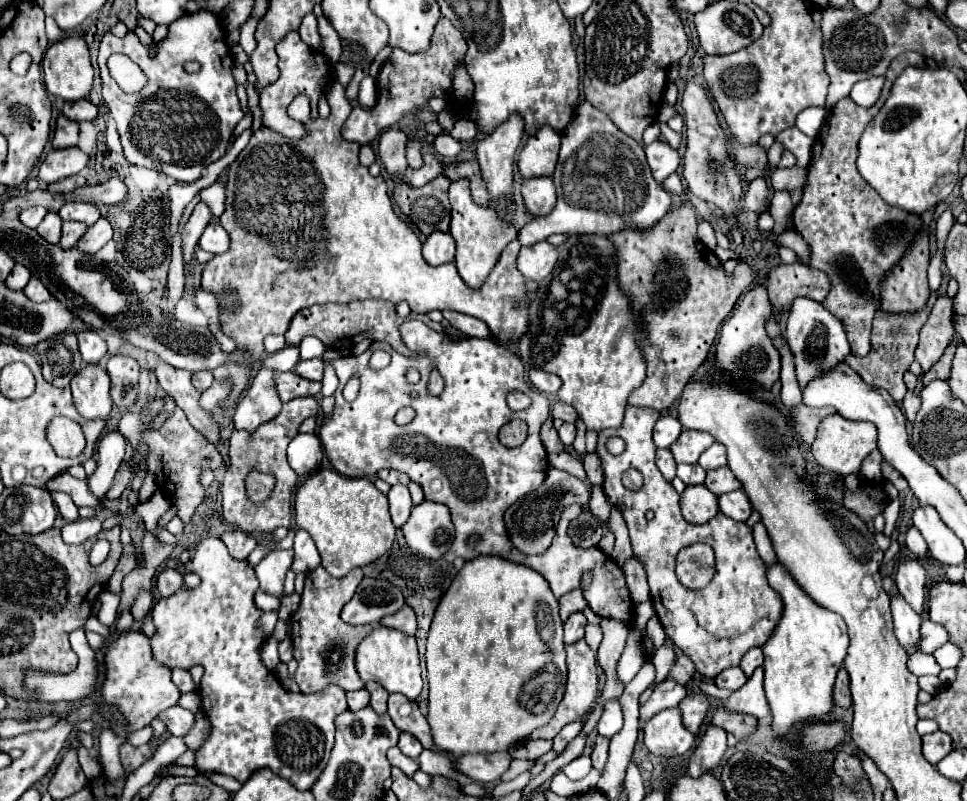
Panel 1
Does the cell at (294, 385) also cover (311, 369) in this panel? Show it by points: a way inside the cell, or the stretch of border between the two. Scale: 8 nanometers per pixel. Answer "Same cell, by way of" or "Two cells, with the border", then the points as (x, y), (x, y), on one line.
Two cells, with the border (293, 370), (295, 373), (297, 373), (297, 375), (303, 377), (303, 379), (310, 379), (311, 381), (321, 382)

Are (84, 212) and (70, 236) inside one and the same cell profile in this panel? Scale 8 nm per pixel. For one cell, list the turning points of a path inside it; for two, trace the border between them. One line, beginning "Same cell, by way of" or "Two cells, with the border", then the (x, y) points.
Two cells, with the border (64, 222), (78, 221), (81, 223), (85, 223), (85, 225), (88, 226)

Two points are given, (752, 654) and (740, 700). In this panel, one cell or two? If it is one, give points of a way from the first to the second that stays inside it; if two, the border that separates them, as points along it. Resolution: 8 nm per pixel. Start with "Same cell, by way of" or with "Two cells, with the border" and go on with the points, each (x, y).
Two cells, with the border (748, 678), (751, 677), (751, 675), (753, 675), (757, 667), (763, 666)

